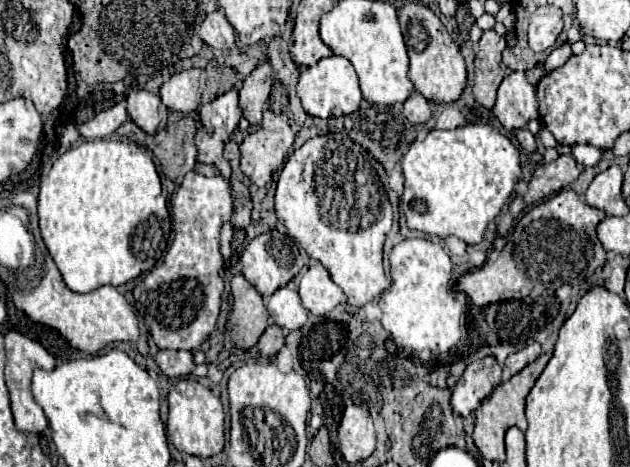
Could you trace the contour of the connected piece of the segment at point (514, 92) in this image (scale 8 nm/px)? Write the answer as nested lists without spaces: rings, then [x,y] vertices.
[[[510,72],[502,80],[492,112],[506,130],[524,128],[528,120],[538,118],[536,88],[526,80],[524,72]]]

